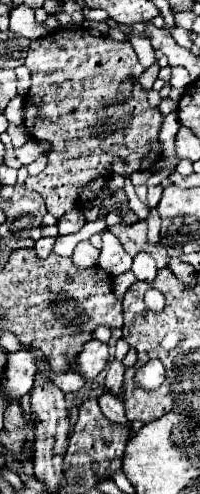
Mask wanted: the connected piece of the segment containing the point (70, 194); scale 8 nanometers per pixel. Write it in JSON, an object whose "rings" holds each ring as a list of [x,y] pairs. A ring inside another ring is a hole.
{"rings":[[[57,29],[47,37],[41,37],[31,43],[25,67],[31,73],[31,87],[25,97],[25,127],[29,135],[37,141],[47,141],[51,151],[47,155],[49,163],[37,177],[27,177],[25,185],[37,191],[47,205],[47,211],[61,219],[67,211],[79,207],[79,193],[91,179],[99,175],[111,175],[113,157],[119,157],[133,171],[149,169],[161,157],[159,129],[163,115],[159,109],[153,109],[147,101],[147,91],[135,83],[129,97],[119,95],[119,83],[127,79],[137,79],[145,67],[139,63],[137,53],[129,41],[113,41],[109,37],[93,37],[87,29]]]}

